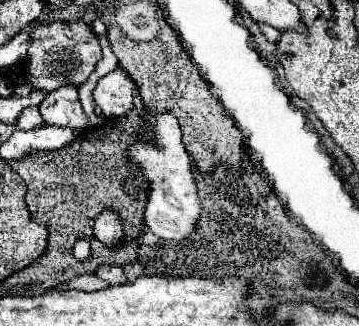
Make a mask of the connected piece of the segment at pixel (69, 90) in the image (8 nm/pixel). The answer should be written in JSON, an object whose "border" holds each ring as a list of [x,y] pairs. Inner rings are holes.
{"border":[[[65,84],[63,88],[49,92],[49,96],[41,102],[39,110],[45,126],[71,126],[75,130],[83,130],[89,124],[81,108],[75,84]]]}

